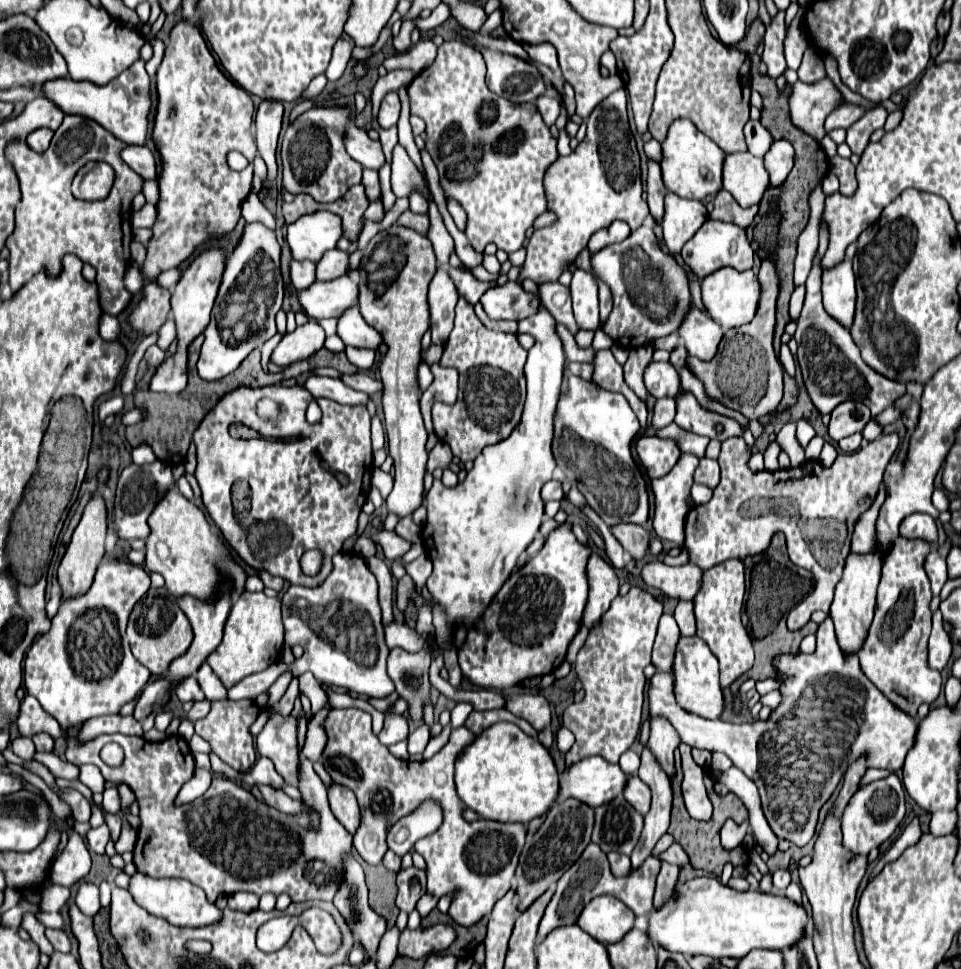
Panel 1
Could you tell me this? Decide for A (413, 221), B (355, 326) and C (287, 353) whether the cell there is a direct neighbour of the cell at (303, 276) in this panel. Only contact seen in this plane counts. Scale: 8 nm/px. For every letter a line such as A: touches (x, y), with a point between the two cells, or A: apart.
A: apart
B: apart
C: apart

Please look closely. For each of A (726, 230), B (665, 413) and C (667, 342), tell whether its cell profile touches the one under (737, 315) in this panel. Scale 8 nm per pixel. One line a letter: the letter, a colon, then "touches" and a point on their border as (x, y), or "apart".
A: touches (724, 267)
B: apart
C: apart

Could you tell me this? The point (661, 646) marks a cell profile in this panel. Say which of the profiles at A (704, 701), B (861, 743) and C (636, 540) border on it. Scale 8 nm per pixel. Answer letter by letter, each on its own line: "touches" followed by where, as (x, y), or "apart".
A: touches (674, 653)
B: touches (663, 671)
C: apart

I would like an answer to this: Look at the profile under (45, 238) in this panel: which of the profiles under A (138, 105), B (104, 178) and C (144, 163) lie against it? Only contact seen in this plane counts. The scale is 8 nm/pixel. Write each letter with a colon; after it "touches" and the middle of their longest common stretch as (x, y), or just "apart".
A: touches (110, 133)
B: touches (110, 185)
C: touches (126, 163)

